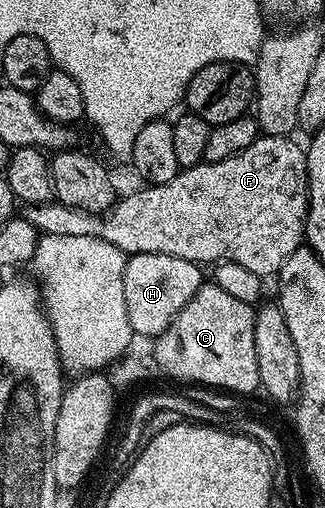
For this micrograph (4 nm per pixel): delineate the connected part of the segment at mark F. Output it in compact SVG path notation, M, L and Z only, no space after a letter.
M260 135L259 139L241 154L233 154L233 158L225 158L225 162L213 162L194 164L191 168L182 169L174 178L173 182L164 184L152 184L143 186L140 192L131 192L128 196L120 195L113 207L108 212L102 214L97 212L86 212L70 208L58 202L50 204L33 204L26 209L25 215L29 222L45 236L49 234L81 234L82 236L96 236L105 242L113 242L117 250L126 252L128 256L135 256L138 252L148 252L149 254L169 254L177 258L185 258L189 262L203 266L214 266L221 260L232 260L237 262L237 266L245 266L245 270L253 270L253 274L264 278L274 277L278 273L279 267L293 254L305 240L305 229L307 227L307 154L304 145L294 144L291 136L265 136Z

